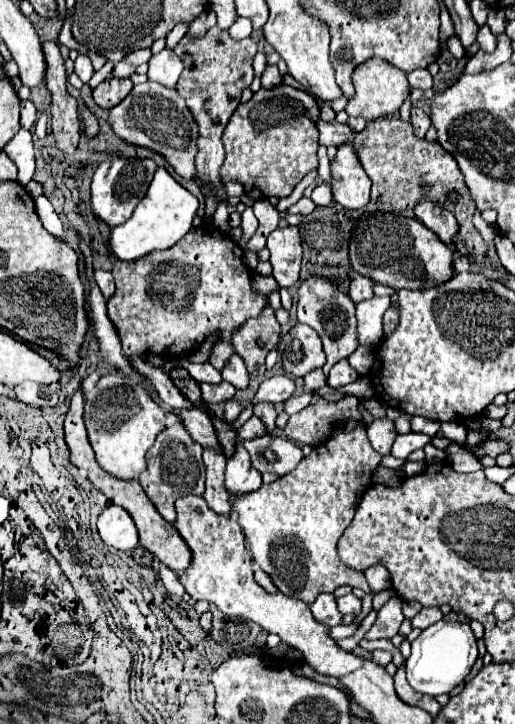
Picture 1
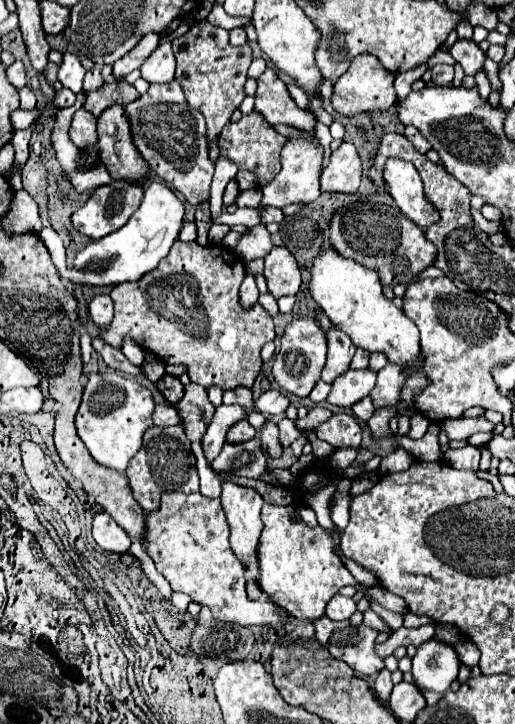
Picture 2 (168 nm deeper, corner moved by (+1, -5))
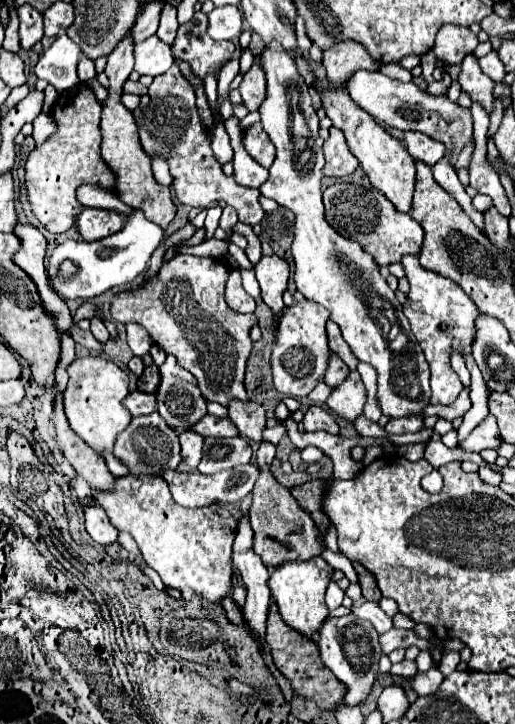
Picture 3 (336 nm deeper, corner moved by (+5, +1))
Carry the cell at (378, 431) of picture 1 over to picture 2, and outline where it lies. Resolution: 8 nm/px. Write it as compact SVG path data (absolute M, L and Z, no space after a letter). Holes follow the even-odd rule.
M415 412L410 417L410 430L407 434L408 437L412 439L418 439L424 436L426 430L428 430L428 426L430 425L430 420L420 414L420 412Z

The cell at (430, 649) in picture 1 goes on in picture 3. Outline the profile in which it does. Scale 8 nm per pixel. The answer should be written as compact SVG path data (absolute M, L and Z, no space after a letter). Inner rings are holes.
M422 650L422 652L418 654L418 658L416 658L416 664L418 664L418 672L420 672L420 674L422 674L422 672L428 672L430 668L436 668L436 666L438 666L438 664L434 662L430 650Z

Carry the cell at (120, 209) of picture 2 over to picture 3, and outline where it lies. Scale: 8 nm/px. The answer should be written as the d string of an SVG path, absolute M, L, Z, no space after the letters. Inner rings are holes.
M84 208L76 218L78 232L86 242L94 242L118 232L124 226L124 222L126 218L122 214L114 214L114 210L96 210L96 208Z

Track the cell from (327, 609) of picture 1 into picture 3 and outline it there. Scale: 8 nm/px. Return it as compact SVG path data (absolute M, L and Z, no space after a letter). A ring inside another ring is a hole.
M348 614L342 618L326 618L322 628L316 634L316 644L320 648L322 662L334 672L334 676L338 680L342 680L348 686L344 704L358 706L360 702L364 702L376 680L378 660L382 656L382 650L378 644L378 634L374 630L374 626L366 620L356 618L354 614Z

